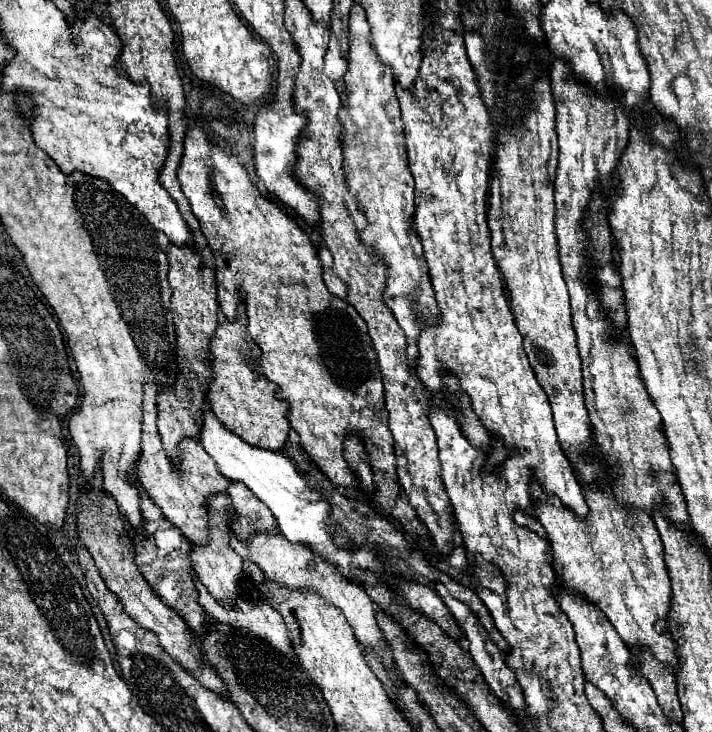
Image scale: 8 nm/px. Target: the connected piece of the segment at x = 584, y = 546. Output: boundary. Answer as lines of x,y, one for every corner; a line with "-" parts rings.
607,468
607,488
603,492
583,492
585,502
589,506
587,520
579,520
557,496
547,496
539,492
539,484
531,484
531,496
535,496
535,516
547,528
553,546
553,566
563,580
563,586
571,592
585,594
589,600
597,602
605,612
609,622
615,626
621,640
637,652
639,646
647,646
653,650
655,658
667,662
677,668
675,642
669,632
667,614
671,608
671,586
667,568
663,562
663,544
659,540
659,532
651,516
643,516
643,512
627,512
627,508
619,508
615,504
615,496
611,496
611,470

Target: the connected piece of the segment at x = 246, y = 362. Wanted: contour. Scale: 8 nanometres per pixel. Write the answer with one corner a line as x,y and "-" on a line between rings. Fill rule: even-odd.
239,302
237,316
233,322
223,320
215,336
211,336
211,368
213,378
209,382
207,400
213,412
219,416
219,420
225,424
227,430
235,432
241,440
247,444
265,448
265,450
279,450
283,448
287,434
289,434
289,420
287,420
287,402
277,400
275,392
277,386
271,384
265,376
259,376
259,372
251,370
251,364
259,360
259,348
253,344
247,336
245,326
245,308
243,302

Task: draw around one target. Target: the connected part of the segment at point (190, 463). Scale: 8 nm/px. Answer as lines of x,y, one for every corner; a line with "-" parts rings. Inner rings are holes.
145,384
145,396
143,396
143,438
141,438
141,452
139,460
135,464
137,468
137,480
141,486
149,492
153,502
163,510
163,516
177,526
185,538
191,542
205,542
207,538
207,510
203,500
215,492
227,490
231,480
221,476
215,468
215,462
211,456
203,450
203,446
195,438
185,438
179,442
181,454
177,456
175,462
165,454
159,432
157,432
157,386
155,384

